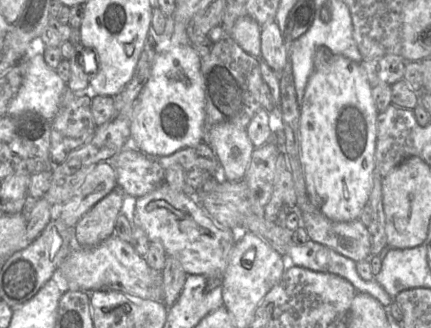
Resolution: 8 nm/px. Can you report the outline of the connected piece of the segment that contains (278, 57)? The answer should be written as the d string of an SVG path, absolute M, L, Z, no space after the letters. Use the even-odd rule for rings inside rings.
M275 21L266 23L261 27L260 57L280 79L286 62L286 48Z

